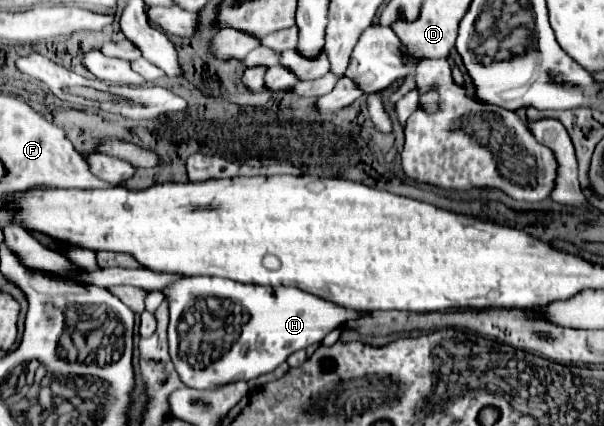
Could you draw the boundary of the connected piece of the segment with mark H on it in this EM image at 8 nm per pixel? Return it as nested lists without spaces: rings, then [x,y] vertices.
[[[193,276],[183,278],[163,290],[169,298],[169,354],[181,382],[195,390],[213,390],[239,380],[251,380],[261,374],[273,372],[289,354],[321,342],[333,328],[353,318],[361,312],[341,308],[313,294],[297,288],[267,288],[255,284],[231,282],[225,278]]]

